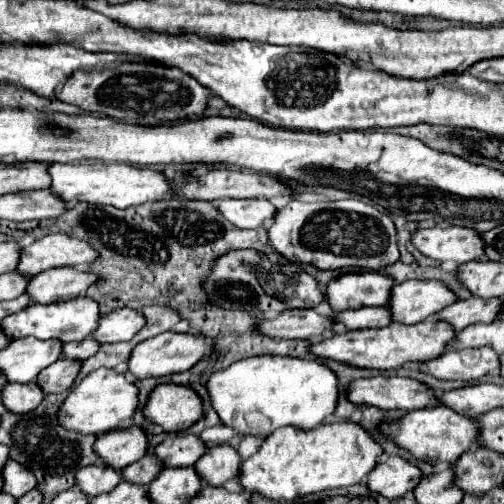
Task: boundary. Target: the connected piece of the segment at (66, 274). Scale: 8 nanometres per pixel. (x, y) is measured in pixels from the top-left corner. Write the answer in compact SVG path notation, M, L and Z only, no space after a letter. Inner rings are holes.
M52 268L50 272L40 272L32 276L26 286L26 294L38 304L62 302L76 298L96 284L96 276L86 270L76 268Z

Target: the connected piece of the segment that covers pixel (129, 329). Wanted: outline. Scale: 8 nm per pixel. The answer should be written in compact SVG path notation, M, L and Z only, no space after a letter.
M132 308L112 310L110 314L102 314L98 320L98 328L94 330L94 340L100 344L106 342L122 342L130 340L134 332L144 326L144 316Z

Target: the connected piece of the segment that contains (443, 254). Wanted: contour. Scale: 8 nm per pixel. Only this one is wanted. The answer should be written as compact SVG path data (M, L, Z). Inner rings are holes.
M460 226L420 228L410 234L410 242L424 256L438 262L454 260L464 264L484 256L484 242L480 240L480 234Z

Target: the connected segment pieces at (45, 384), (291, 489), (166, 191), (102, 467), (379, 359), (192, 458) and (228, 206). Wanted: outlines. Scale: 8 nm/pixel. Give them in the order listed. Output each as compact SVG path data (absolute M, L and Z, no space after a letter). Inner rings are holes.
M62 358L54 364L50 364L48 368L44 368L36 382L38 386L42 388L44 394L60 394L68 388L72 388L74 384L74 378L78 376L80 372L80 362L78 360L68 360L68 358Z
M338 420L336 424L318 426L306 432L280 428L266 436L258 452L240 464L236 480L246 492L260 494L272 502L296 500L322 490L360 484L376 466L380 454L382 448L372 434L354 422Z
M84 162L84 164L52 164L48 166L48 174L52 178L50 190L54 194L58 194L58 198L62 198L64 202L92 202L92 204L110 204L116 208L128 208L128 206L136 206L136 204L144 204L144 202L154 202L154 200L162 200L164 196L172 196L172 182L170 178L166 178L164 172L154 172L148 168L132 168L130 164L116 164L116 162Z
M94 462L92 466L80 468L78 476L74 476L76 486L86 494L86 496L96 496L96 494L106 494L112 492L120 482L122 476L114 468L110 468L104 462Z
M428 318L424 322L406 326L398 322L390 322L384 328L370 328L370 330L352 330L344 334L334 334L324 338L316 344L310 344L310 352L322 358L330 358L348 366L356 368L376 368L376 370L394 370L400 368L404 362L424 362L438 358L446 352L446 344L454 338L454 330L446 322L436 322Z
M182 434L182 436L168 436L162 440L154 454L164 464L164 468L180 468L180 466L194 466L198 458L206 452L204 442L194 434Z
M246 198L246 200L220 200L218 212L226 216L226 220L238 228L258 228L268 224L276 208L266 198Z

